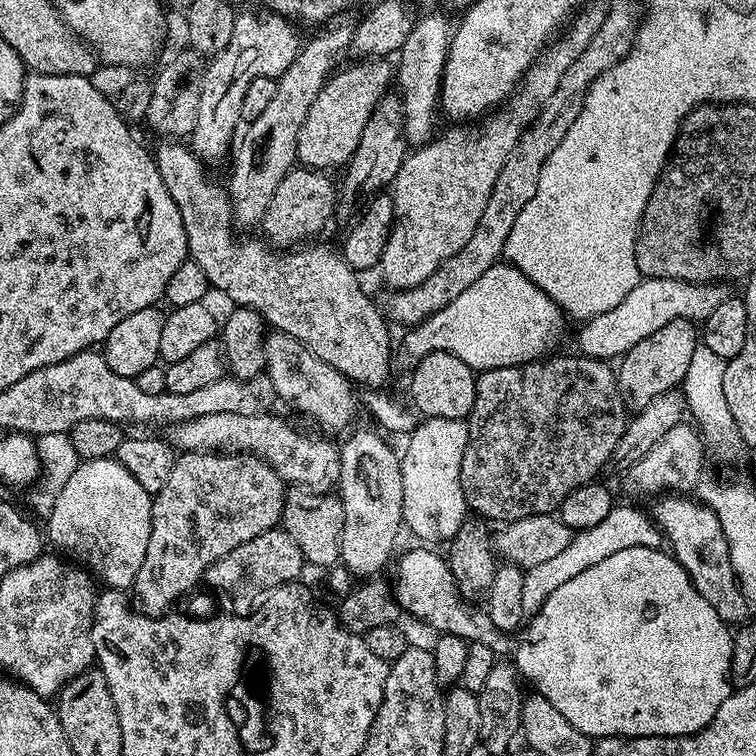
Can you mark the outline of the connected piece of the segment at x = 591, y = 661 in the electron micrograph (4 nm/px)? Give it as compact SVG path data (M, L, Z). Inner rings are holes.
M630 546L630 550L618 550L618 554L610 554L610 558L602 558L602 562L594 562L594 566L590 566L590 570L582 570L582 574L577 574L575 578L570 578L570 582L562 582L562 586L558 590L554 590L554 594L550 594L550 598L546 598L546 602L538 609L535 616L527 621L526 627L519 633L519 636L514 644L514 657L516 656L514 667L517 673L527 683L529 680L530 683L536 684L535 691L539 695L545 696L566 717L566 722L570 722L570 726L582 730L582 734L593 738L603 738L605 736L689 736L695 732L702 731L712 721L714 714L718 714L718 706L722 706L722 702L726 702L730 691L733 633L730 631L729 625L725 624L723 618L718 614L718 610L714 610L714 606L710 606L710 602L706 602L706 598L702 598L702 594L698 594L698 590L690 582L690 578L686 574L686 570L676 561L676 557L672 555L671 551L668 550L647 548L646 546ZM584 616L608 616L608 620L584 620Z

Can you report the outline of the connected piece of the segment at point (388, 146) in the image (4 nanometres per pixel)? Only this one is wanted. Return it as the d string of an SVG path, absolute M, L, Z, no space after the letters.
M389 90L385 92L383 98L377 102L374 106L374 114L370 114L370 122L366 122L366 126L362 130L362 138L358 138L358 150L354 150L354 154L348 159L348 163L346 167L343 169L344 172L344 184L342 180L342 187L338 192L338 212L339 215L344 215L351 217L353 215L352 207L356 204L356 199L359 196L364 196L363 198L371 197L373 194L379 193L381 190L387 189L389 185L391 185L392 181L396 179L396 175L398 174L398 170L402 166L402 162L404 161L404 157L408 155L410 151L410 145L407 140L404 138L404 111L402 110L402 102L400 101L399 95L395 91Z

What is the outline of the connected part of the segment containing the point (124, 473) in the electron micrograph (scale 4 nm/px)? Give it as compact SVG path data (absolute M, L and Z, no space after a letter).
M115 458L86 460L77 466L74 474L70 474L70 482L62 486L62 494L58 494L52 513L46 517L46 524L46 540L51 547L53 544L61 548L56 550L87 569L97 581L105 580L103 583L107 587L128 590L138 574L138 566L142 566L142 558L146 558L146 542L150 542L152 525L152 496L134 482L134 474Z

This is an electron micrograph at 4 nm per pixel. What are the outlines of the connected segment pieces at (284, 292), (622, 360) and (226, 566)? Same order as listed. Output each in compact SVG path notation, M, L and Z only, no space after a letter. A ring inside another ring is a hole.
M164 142L160 149L155 149L154 159L158 166L158 174L162 174L162 182L166 182L166 190L170 190L170 198L174 198L174 206L178 206L178 214L182 214L182 226L186 226L186 242L188 243L188 254L191 260L198 262L198 266L202 266L202 270L206 273L209 285L213 289L216 288L224 296L229 296L233 301L233 305L242 308L254 308L260 313L264 319L265 325L271 326L277 333L290 335L298 340L302 346L306 346L314 353L322 362L328 363L334 370L341 372L348 381L355 382L357 385L364 384L365 389L378 388L383 389L384 384L388 380L388 375L392 372L392 336L388 333L388 328L384 325L386 316L383 311L376 309L376 304L370 297L364 293L364 288L360 285L361 277L355 268L352 268L344 261L343 255L339 251L336 252L332 248L327 248L324 244L316 244L320 242L308 242L303 246L297 246L291 250L277 250L269 246L263 239L257 240L236 240L238 235L237 229L232 222L232 203L228 197L228 189L223 183L220 184L212 176L204 173L206 168L205 161L201 160L191 147L184 142Z
M675 320L662 326L662 330L654 330L650 338L642 338L642 342L619 357L615 369L616 385L625 405L629 409L639 410L650 406L654 398L677 389L686 378L686 369L690 366L690 357L694 354L697 343L697 325L691 320Z
M277 526L266 530L258 538L250 538L250 542L242 542L242 546L234 546L230 554L222 554L222 558L204 572L203 583L208 584L210 591L216 592L231 615L247 616L268 593L278 586L293 583L303 568L306 568L306 561L302 550L298 550L294 538L290 538L283 527Z

